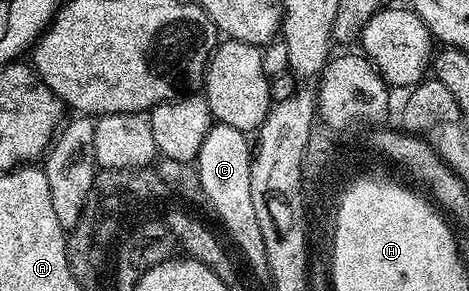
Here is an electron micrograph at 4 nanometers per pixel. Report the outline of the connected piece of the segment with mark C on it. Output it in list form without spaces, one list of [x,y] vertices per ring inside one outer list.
[[[213,124],[212,130],[202,139],[200,153],[194,162],[200,171],[200,182],[208,196],[211,212],[220,216],[232,241],[244,252],[244,257],[261,275],[267,274],[269,262],[262,243],[262,231],[258,231],[258,215],[254,215],[254,199],[250,199],[250,171],[252,153],[245,130],[229,125]]]

